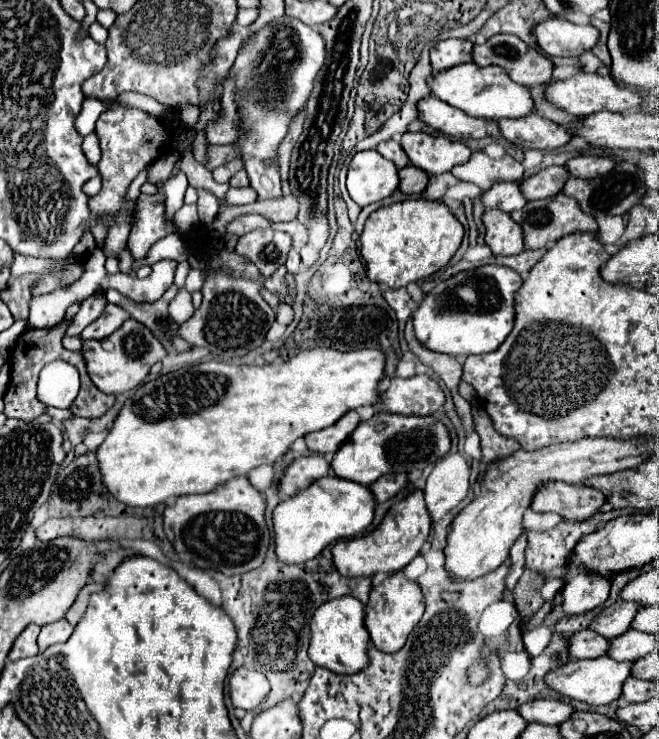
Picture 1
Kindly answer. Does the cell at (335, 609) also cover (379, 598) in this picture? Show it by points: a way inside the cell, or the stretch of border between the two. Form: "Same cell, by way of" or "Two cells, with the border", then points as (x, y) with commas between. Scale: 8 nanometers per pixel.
Two cells, with the border (365, 605), (364, 626), (366, 627), (368, 634), (370, 635), (370, 640)

